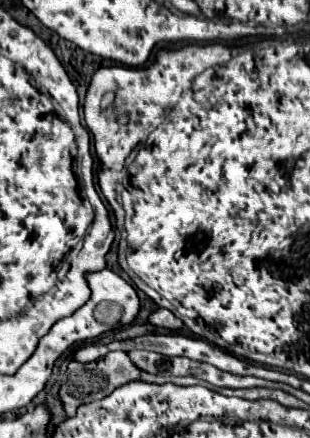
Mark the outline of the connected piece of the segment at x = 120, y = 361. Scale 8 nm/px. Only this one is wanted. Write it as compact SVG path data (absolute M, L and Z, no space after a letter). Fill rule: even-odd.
M111 351L105 357L93 361L93 363L77 363L71 361L67 365L67 377L61 383L61 391L59 397L63 401L65 413L67 417L73 417L77 413L77 407L83 403L93 403L97 399L103 399L105 395L109 395L113 389L129 383L129 381L149 381L149 383L165 383L167 377L159 377L159 375L149 375L147 371L141 371L139 367L135 367L135 363L129 359L127 351Z

